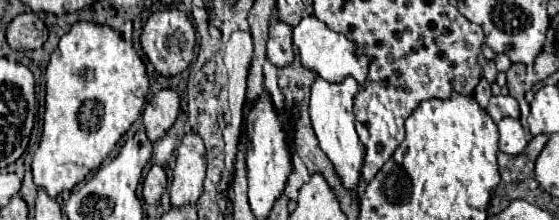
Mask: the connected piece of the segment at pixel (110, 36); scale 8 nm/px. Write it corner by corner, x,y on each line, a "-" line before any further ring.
76,22
70,32
60,38
58,48
52,52
46,68
46,112
44,128
38,150
32,156
34,184
44,188
50,198
56,198
62,190
72,190
92,170
96,170
108,154
114,150
118,140
142,114
142,106
148,94
146,66
136,54
130,40
124,40
110,26
94,22

